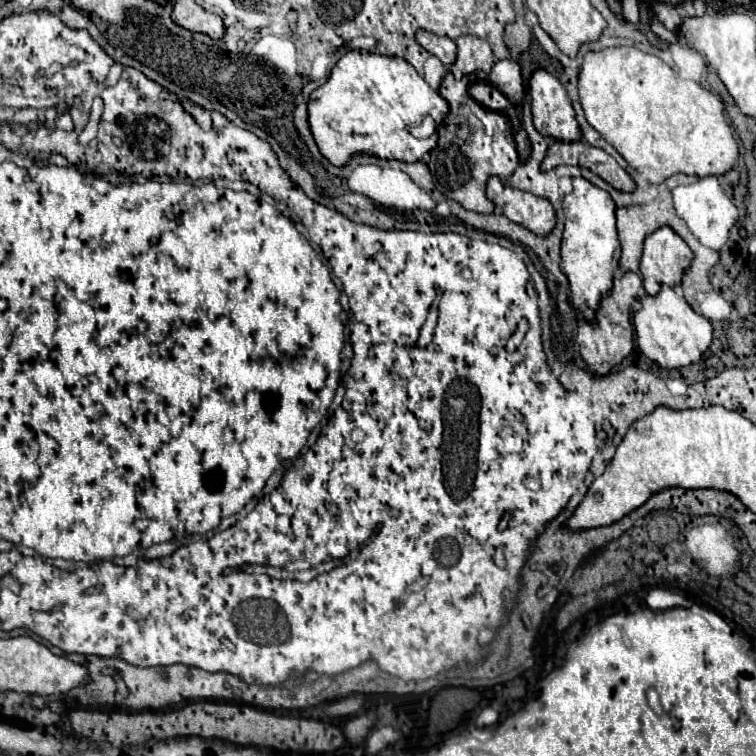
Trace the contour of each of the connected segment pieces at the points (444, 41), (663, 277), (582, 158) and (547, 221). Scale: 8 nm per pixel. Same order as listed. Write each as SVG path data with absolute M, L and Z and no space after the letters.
M418 30L416 40L424 50L438 56L444 66L452 66L456 62L456 44L454 44L454 40L450 40L446 36L430 34L426 30Z
M664 226L646 236L644 254L640 262L646 294L656 296L662 284L672 288L678 286L692 260L692 250L672 228Z
M555 141L542 162L542 168L552 170L562 164L588 168L590 172L598 174L602 180L606 180L614 190L618 192L632 192L634 180L630 174L604 150L582 144L582 142Z
M504 186L504 192L498 194L498 204L500 204L502 214L506 218L510 218L512 222L528 228L530 232L534 232L538 236L548 236L556 224L555 210L552 204L546 198L538 198L538 196L530 194L530 192Z

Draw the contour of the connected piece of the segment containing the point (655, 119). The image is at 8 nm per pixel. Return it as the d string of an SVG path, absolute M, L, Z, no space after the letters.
M634 46L588 52L578 78L588 124L652 184L674 174L722 176L738 160L738 144L724 118L722 100L694 80L682 80L660 58Z

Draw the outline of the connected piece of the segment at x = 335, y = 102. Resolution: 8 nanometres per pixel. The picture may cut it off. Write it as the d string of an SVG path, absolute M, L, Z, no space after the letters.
M372 52L344 54L328 80L316 88L308 102L308 124L320 154L342 168L358 152L382 160L418 162L438 144L438 134L418 140L408 128L432 116L440 126L448 116L448 102L434 92L404 58L388 58Z

